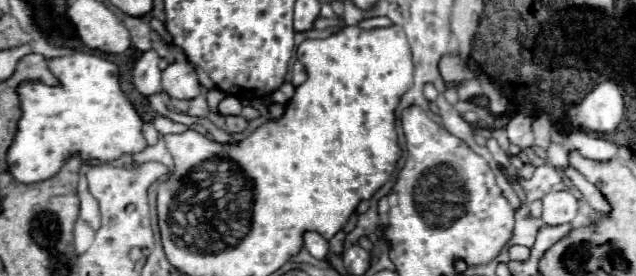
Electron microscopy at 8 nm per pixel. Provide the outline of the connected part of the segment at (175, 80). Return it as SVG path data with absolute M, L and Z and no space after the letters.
M174 62L162 72L162 90L170 98L192 100L200 94L196 70L188 62Z

